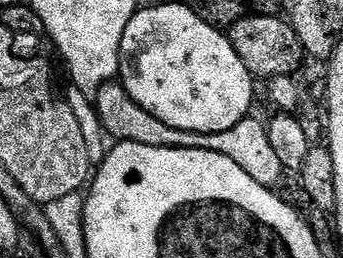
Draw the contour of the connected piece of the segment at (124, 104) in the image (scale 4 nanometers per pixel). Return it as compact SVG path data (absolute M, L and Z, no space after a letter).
M110 83L103 86L97 92L95 104L101 126L105 128L106 134L114 142L143 143L143 147L159 147L160 149L215 151L219 155L227 155L227 159L239 163L239 167L243 167L243 171L247 171L247 175L251 175L251 179L255 179L255 183L266 187L277 187L281 181L281 175L286 172L279 156L275 155L275 150L271 147L268 128L262 124L243 120L235 123L235 127L218 133L179 131L175 127L167 127L167 123L159 123L159 119L155 119L155 115L143 111L143 107L139 107L139 103L135 103L135 99L131 99L131 95L121 83Z

